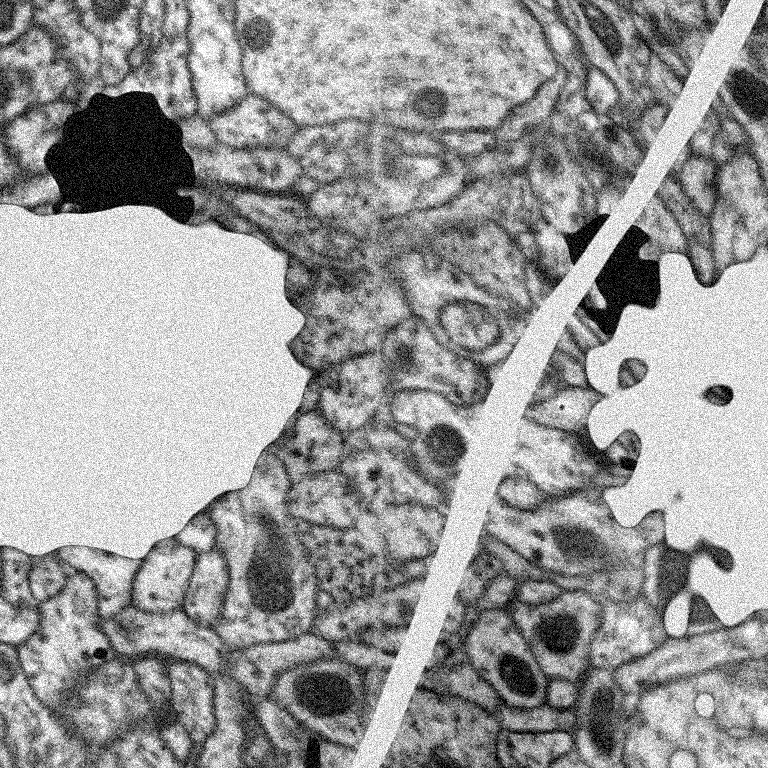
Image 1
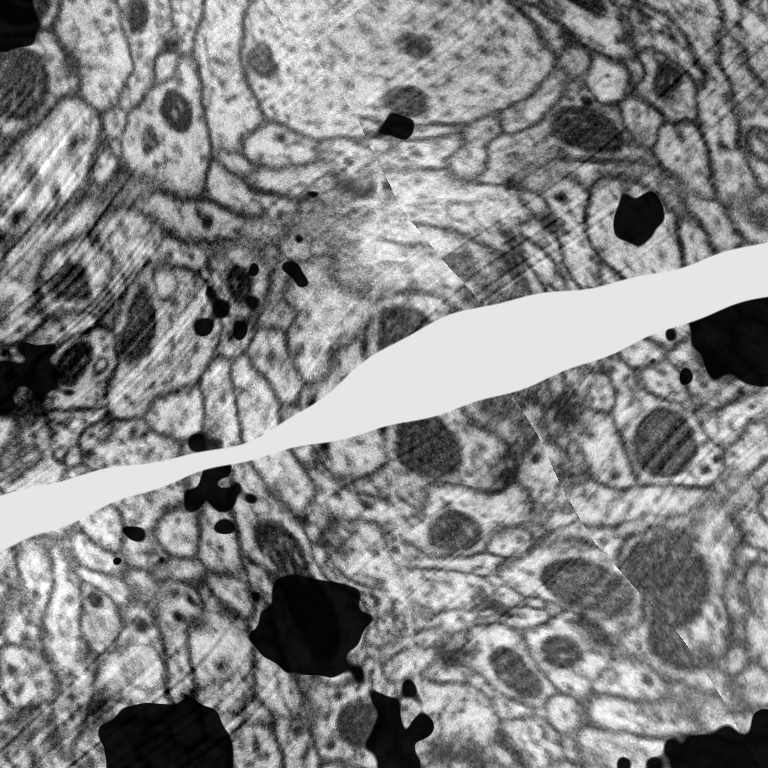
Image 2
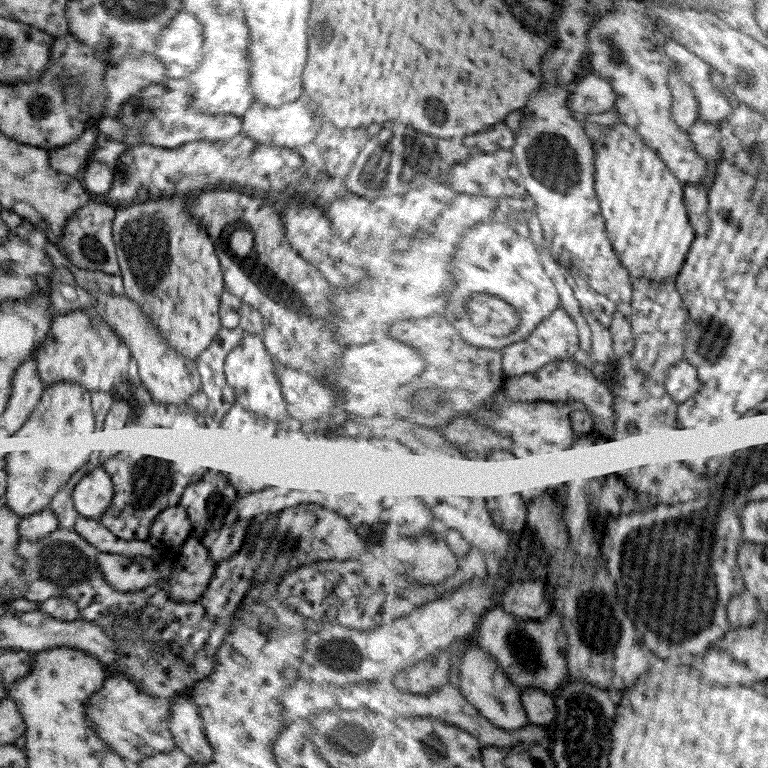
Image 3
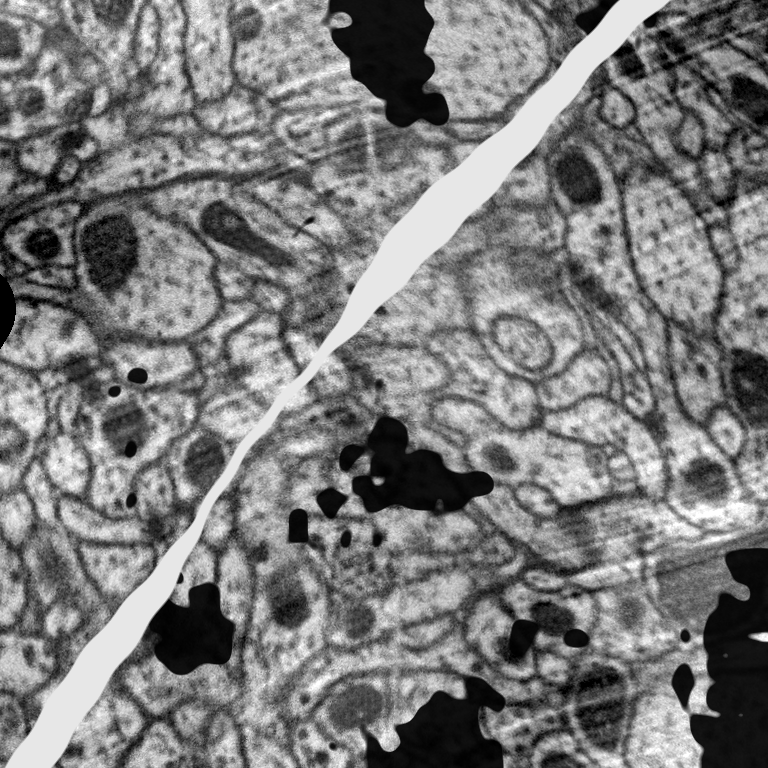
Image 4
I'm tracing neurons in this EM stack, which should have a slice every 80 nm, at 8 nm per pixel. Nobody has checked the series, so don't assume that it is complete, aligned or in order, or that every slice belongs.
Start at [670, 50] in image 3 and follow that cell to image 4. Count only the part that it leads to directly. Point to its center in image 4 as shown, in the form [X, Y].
[693, 91]

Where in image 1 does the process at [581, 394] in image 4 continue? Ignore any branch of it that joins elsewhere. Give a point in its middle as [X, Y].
[562, 369]

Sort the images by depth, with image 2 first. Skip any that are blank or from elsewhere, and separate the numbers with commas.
2, 1, 4, 3

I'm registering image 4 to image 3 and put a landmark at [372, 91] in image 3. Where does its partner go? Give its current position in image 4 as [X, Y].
[317, 73]

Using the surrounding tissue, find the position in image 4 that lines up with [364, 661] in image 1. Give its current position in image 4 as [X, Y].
[384, 661]

